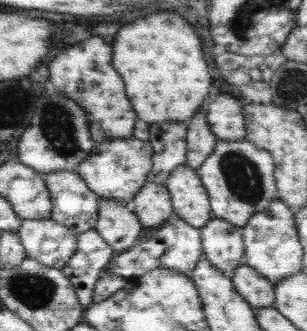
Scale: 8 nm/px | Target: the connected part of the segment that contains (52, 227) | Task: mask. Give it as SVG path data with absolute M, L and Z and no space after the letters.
M51 219L21 220L18 237L27 256L50 268L62 268L78 248L78 236Z

